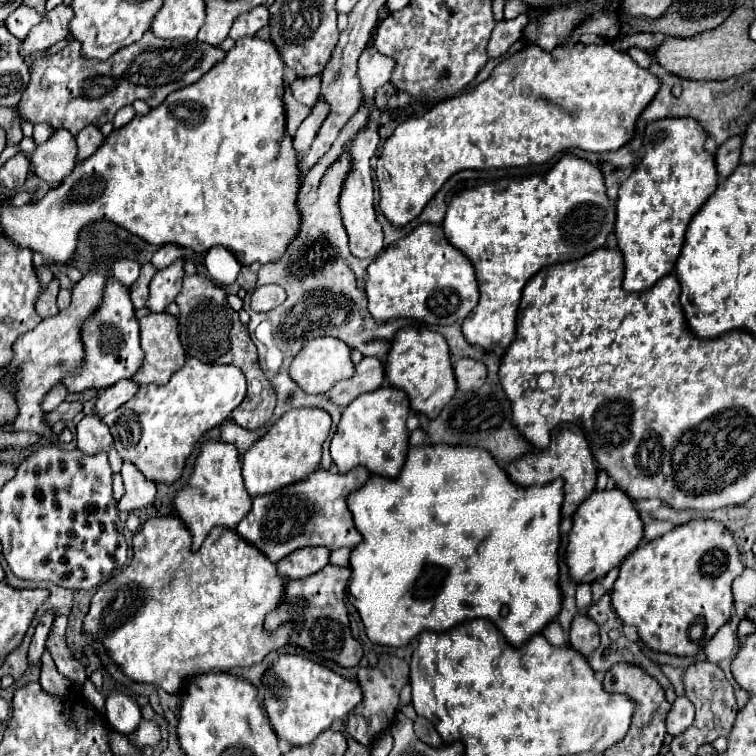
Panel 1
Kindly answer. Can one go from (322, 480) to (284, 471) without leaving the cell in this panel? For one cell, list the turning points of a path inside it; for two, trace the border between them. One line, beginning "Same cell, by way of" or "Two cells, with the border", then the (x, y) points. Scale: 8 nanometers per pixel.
Two cells, with the border (253, 498), (267, 495), (282, 487), (298, 483), (298, 481), (306, 479), (308, 475), (311, 475), (320, 468)

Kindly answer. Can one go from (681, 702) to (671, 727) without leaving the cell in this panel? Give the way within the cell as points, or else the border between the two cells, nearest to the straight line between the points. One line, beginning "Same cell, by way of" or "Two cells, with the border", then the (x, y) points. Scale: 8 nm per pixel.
Same cell, by way of (676, 716)

